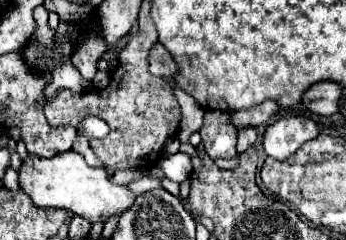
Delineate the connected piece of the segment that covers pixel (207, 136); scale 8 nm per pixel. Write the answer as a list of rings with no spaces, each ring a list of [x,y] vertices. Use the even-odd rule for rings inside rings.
[[[207,111],[203,129],[199,131],[205,153],[215,159],[233,159],[237,155],[237,127],[231,123],[231,115],[225,111]]]

